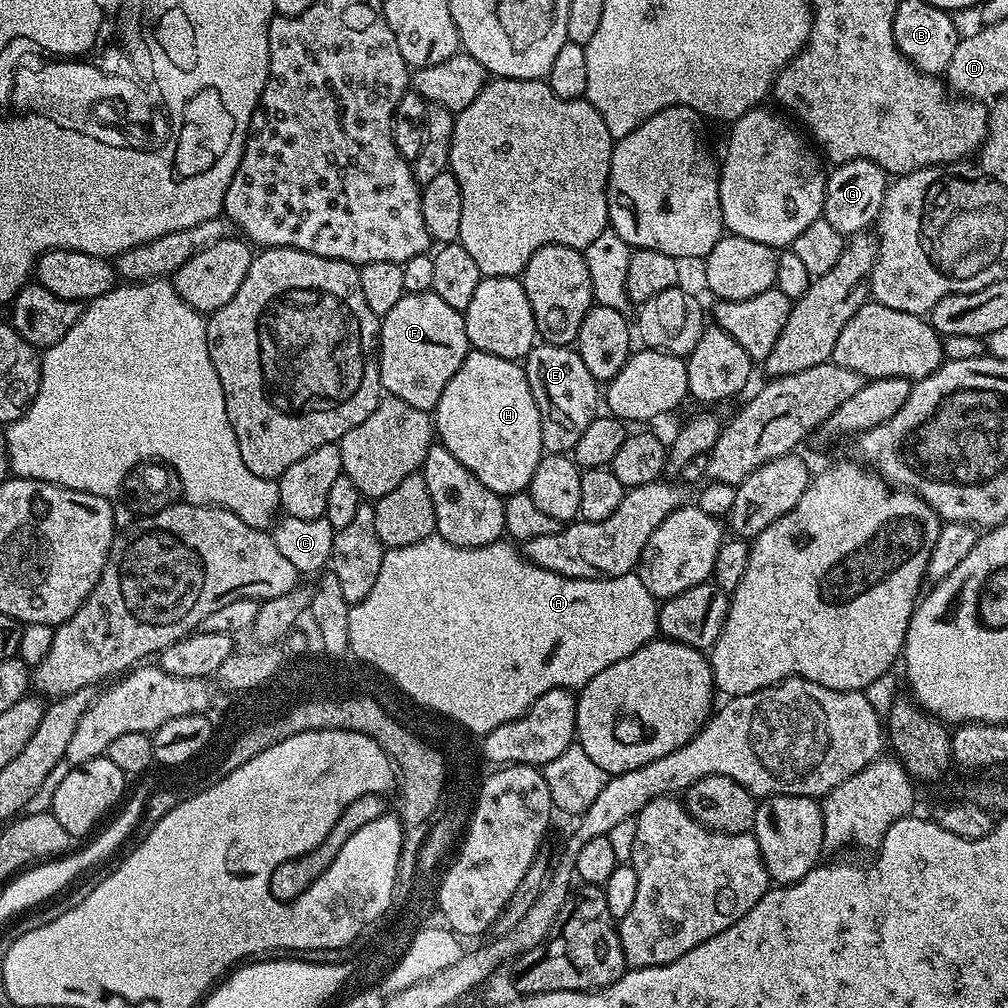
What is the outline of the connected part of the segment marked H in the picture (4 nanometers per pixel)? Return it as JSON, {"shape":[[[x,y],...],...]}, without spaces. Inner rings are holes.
{"shape":[[[469,351],[454,378],[446,382],[446,390],[442,390],[442,398],[438,398],[434,409],[434,432],[439,443],[444,444],[482,486],[494,490],[502,498],[525,491],[530,478],[534,478],[534,470],[538,470],[541,456],[545,455],[540,411],[523,367],[515,360],[485,352]]]}

